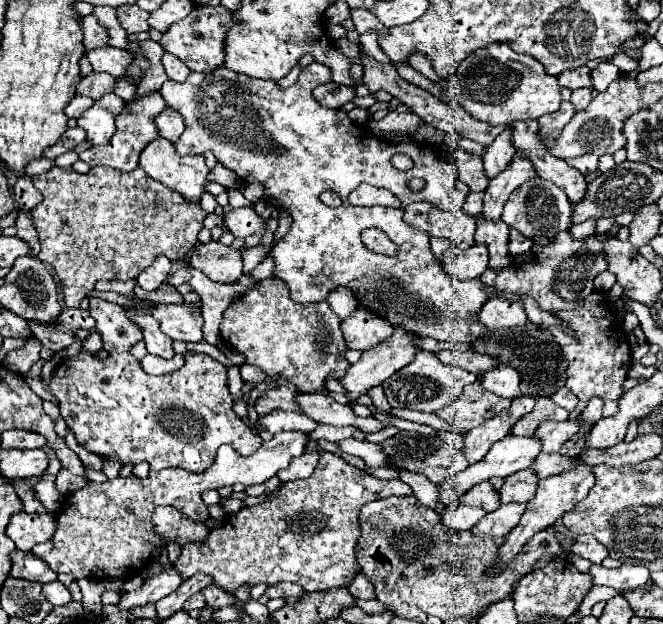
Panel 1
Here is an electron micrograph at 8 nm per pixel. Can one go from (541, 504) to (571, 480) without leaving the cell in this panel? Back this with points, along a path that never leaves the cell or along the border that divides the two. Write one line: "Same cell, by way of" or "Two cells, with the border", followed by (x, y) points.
Same cell, by way of (553, 492)

